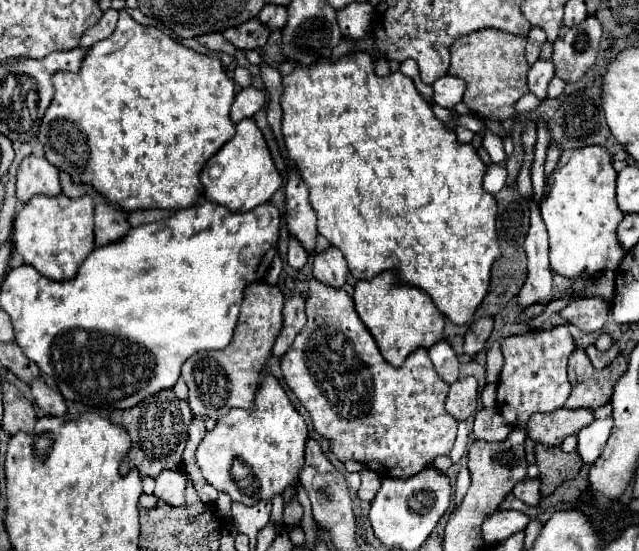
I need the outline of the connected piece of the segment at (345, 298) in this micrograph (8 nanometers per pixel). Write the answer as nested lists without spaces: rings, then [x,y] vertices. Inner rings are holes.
[[[316,278],[308,280],[308,288],[310,288],[310,294],[308,294],[308,298],[306,298],[306,316],[308,316],[308,320],[306,320],[304,328],[298,332],[298,336],[294,338],[290,350],[280,358],[280,366],[282,366],[282,374],[284,374],[286,384],[288,384],[288,386],[292,388],[292,392],[298,396],[298,400],[302,402],[302,406],[310,412],[314,430],[316,430],[320,436],[324,436],[324,438],[328,438],[328,440],[332,442],[332,452],[334,452],[334,456],[336,456],[340,462],[356,460],[356,462],[364,464],[366,468],[374,470],[376,474],[380,474],[382,478],[410,478],[410,476],[418,474],[418,472],[420,472],[430,460],[434,460],[436,456],[448,454],[448,452],[452,450],[452,446],[454,446],[454,440],[456,440],[456,424],[458,424],[458,422],[456,422],[456,420],[446,412],[446,408],[444,408],[444,400],[446,400],[446,394],[448,394],[450,384],[446,384],[446,382],[436,374],[436,370],[434,370],[434,366],[432,366],[432,362],[430,362],[430,358],[428,358],[428,350],[426,350],[426,348],[414,350],[414,352],[406,358],[406,362],[404,362],[400,368],[394,368],[394,366],[388,364],[388,362],[384,360],[384,356],[380,354],[380,350],[378,350],[374,338],[368,334],[366,326],[362,324],[362,320],[360,320],[358,314],[356,314],[352,298],[350,298],[342,288],[328,286],[328,284],[324,284],[324,282],[316,280]]]

